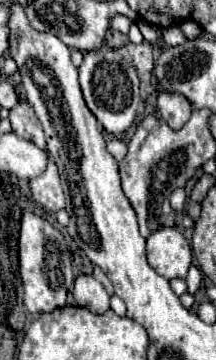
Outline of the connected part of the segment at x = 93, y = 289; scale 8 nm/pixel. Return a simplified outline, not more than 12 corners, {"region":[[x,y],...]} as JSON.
{"region":[[93,276],[75,278],[73,296],[79,306],[109,310],[109,294]]}

